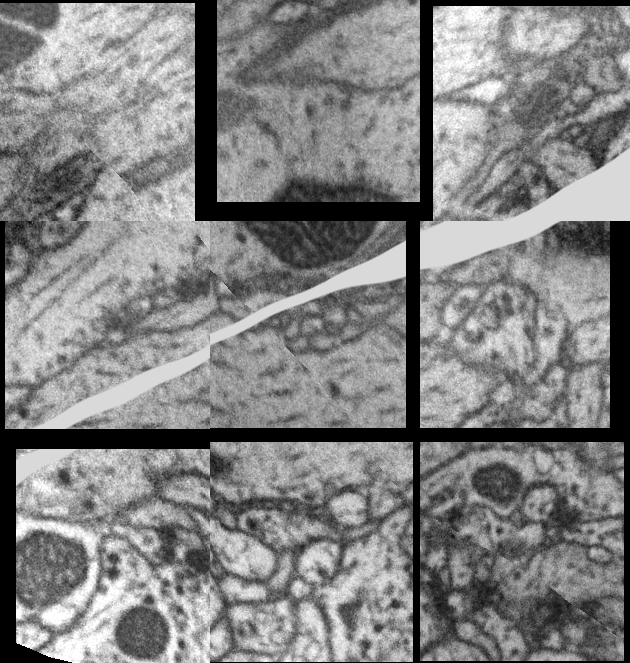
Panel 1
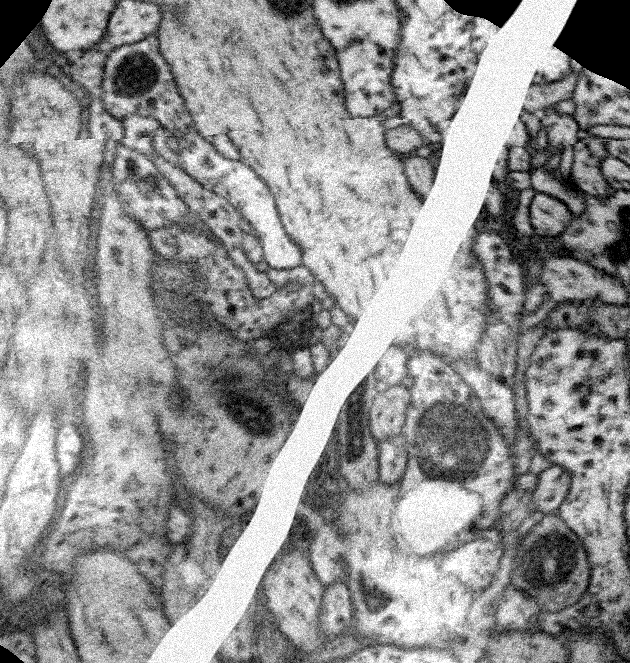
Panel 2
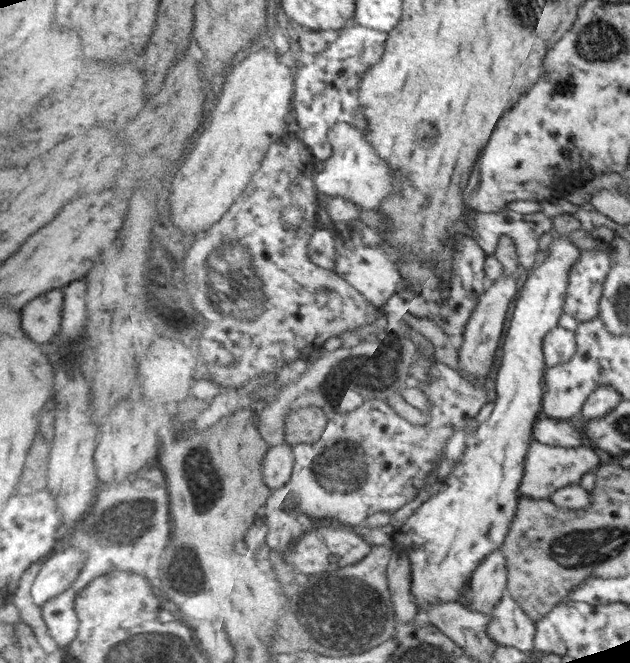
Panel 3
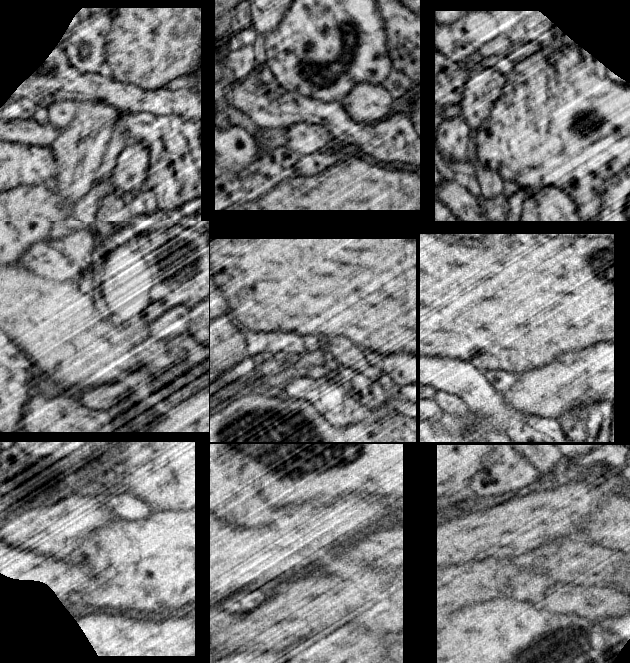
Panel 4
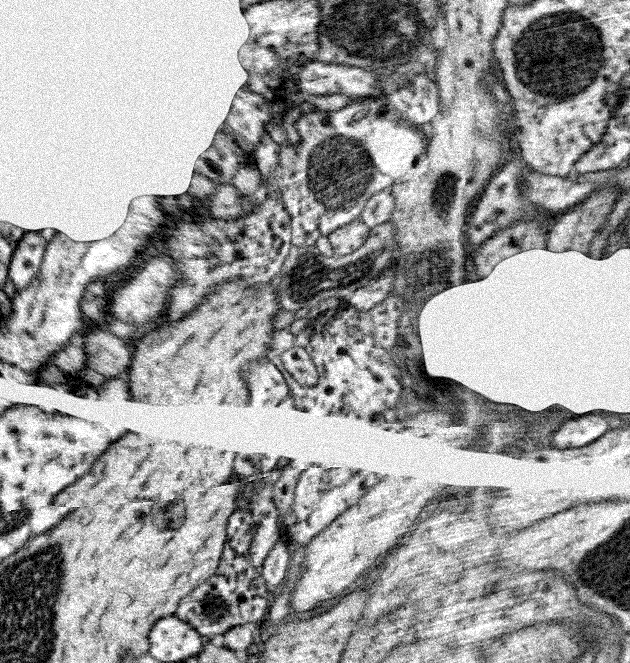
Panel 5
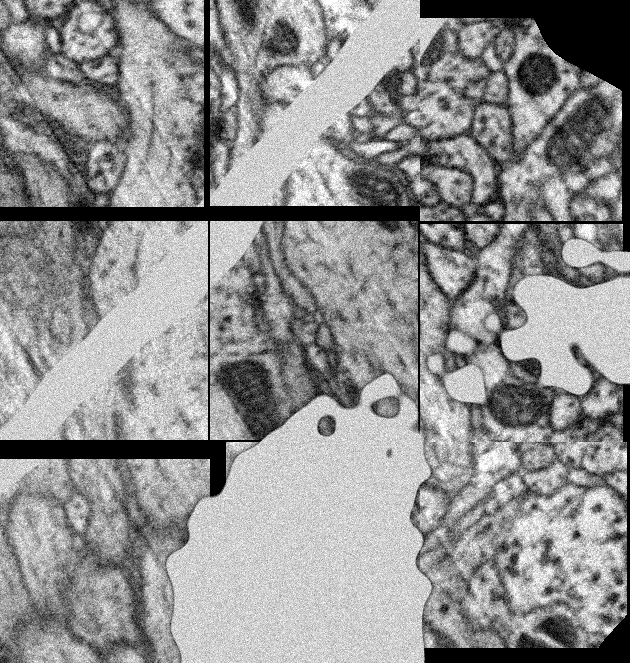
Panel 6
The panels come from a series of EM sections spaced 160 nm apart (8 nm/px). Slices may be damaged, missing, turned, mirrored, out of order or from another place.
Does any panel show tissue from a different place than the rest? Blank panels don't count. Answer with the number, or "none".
none

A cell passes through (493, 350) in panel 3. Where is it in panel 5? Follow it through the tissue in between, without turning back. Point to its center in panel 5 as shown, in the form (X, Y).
(137, 304)

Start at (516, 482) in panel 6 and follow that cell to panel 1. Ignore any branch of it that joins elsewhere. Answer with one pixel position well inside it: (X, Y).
(536, 404)

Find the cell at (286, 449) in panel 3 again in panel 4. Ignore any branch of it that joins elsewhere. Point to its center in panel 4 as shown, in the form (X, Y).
(174, 321)

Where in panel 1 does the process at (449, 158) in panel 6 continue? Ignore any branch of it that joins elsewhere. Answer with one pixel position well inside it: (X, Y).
(234, 589)

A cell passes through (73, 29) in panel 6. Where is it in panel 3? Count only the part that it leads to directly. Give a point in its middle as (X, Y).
(379, 7)

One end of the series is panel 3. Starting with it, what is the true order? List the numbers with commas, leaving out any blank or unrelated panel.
3, 5, 2, 4, 1, 6

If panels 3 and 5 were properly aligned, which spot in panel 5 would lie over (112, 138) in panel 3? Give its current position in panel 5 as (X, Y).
(431, 595)

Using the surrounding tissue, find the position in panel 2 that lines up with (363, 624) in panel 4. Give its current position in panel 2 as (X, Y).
(11, 335)

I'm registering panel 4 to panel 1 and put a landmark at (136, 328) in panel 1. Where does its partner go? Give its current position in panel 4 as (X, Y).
(465, 365)

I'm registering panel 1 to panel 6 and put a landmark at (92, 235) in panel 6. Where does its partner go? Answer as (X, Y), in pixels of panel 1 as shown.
(82, 183)

